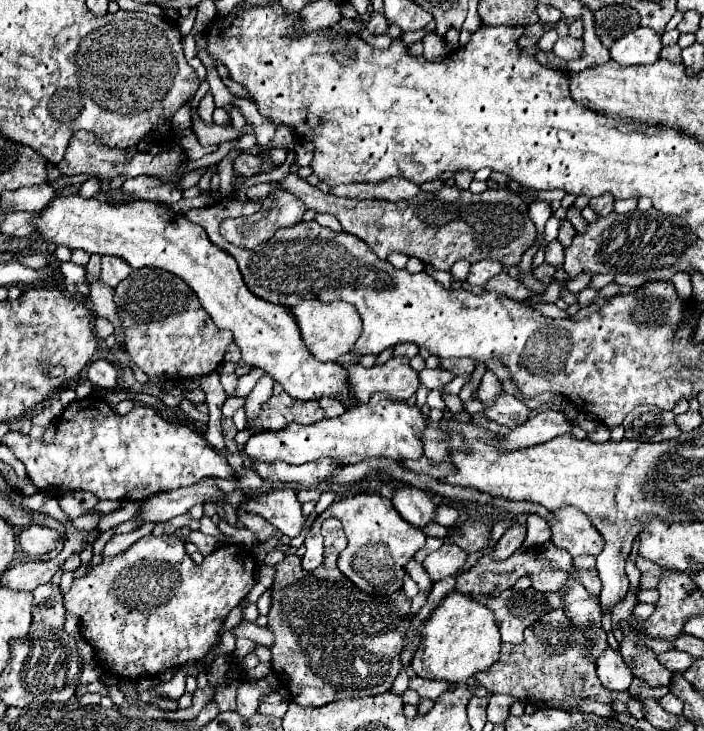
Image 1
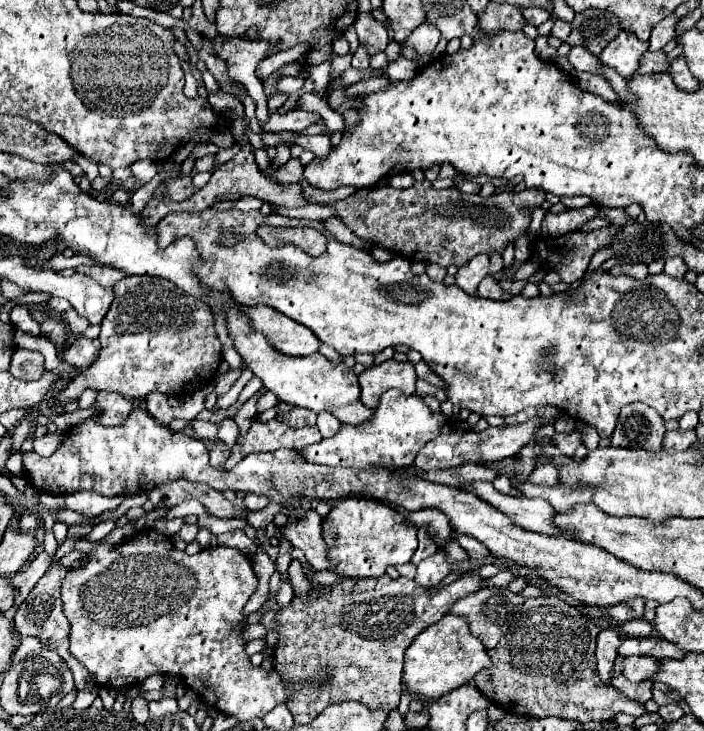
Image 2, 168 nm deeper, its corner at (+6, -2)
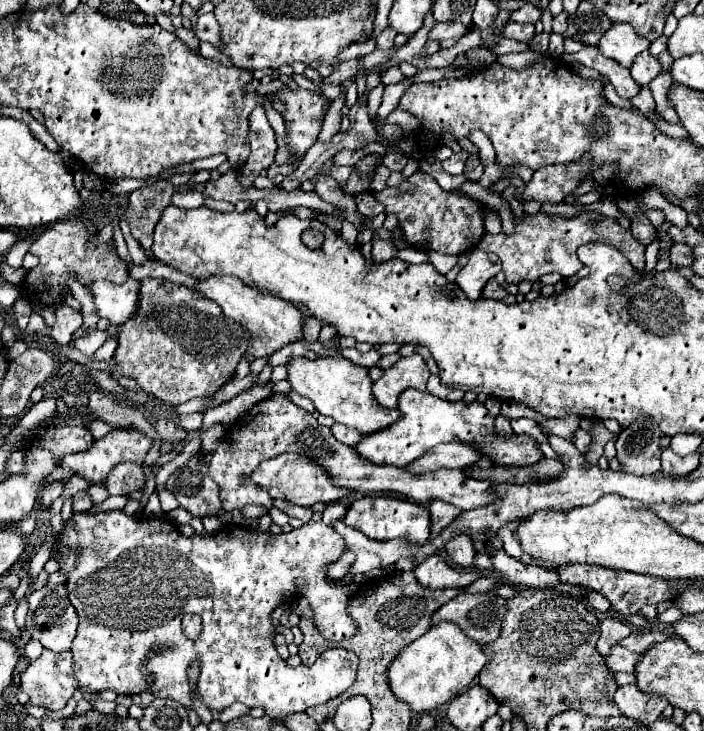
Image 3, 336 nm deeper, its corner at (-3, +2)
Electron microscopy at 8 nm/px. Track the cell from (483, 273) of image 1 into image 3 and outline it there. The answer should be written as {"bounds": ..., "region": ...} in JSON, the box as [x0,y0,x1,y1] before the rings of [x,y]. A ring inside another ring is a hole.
{"bounds":[456,250,500,300],"region":[[[474,250],[470,254],[468,264],[458,272],[456,284],[466,292],[470,300],[478,300],[482,296],[482,288],[490,278],[500,272],[500,260],[496,254],[488,254],[484,250]]]}

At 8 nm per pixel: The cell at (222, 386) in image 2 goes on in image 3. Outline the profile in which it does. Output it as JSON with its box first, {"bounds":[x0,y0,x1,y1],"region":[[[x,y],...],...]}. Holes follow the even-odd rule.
{"bounds":[194,276,302,358],"region":[[[216,276],[216,278],[204,278],[198,280],[194,286],[196,292],[200,292],[204,298],[216,302],[224,316],[238,320],[248,332],[252,332],[252,346],[248,354],[254,354],[254,358],[268,356],[282,346],[296,342],[302,336],[302,314],[296,306],[290,302],[284,302],[282,298],[276,298],[274,294],[260,294],[260,290],[252,290],[250,286],[244,286],[238,278],[232,276]]]}

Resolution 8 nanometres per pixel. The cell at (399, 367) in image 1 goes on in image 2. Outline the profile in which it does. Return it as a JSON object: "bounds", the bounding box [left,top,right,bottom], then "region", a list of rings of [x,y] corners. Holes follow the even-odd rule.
{"bounds":[359,360,415,410],"region":[[[387,360],[359,374],[361,402],[373,410],[379,404],[379,396],[391,388],[399,388],[403,394],[411,396],[415,392],[415,380],[415,368],[409,362]]]}

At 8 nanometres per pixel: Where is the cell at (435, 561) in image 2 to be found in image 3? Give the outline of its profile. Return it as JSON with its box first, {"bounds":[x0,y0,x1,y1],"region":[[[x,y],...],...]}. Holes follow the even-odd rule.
{"bounds":[414,554,485,590],"region":[[[432,554],[414,568],[414,576],[424,588],[438,590],[438,588],[462,588],[485,575],[477,569],[450,568],[438,554]]]}

